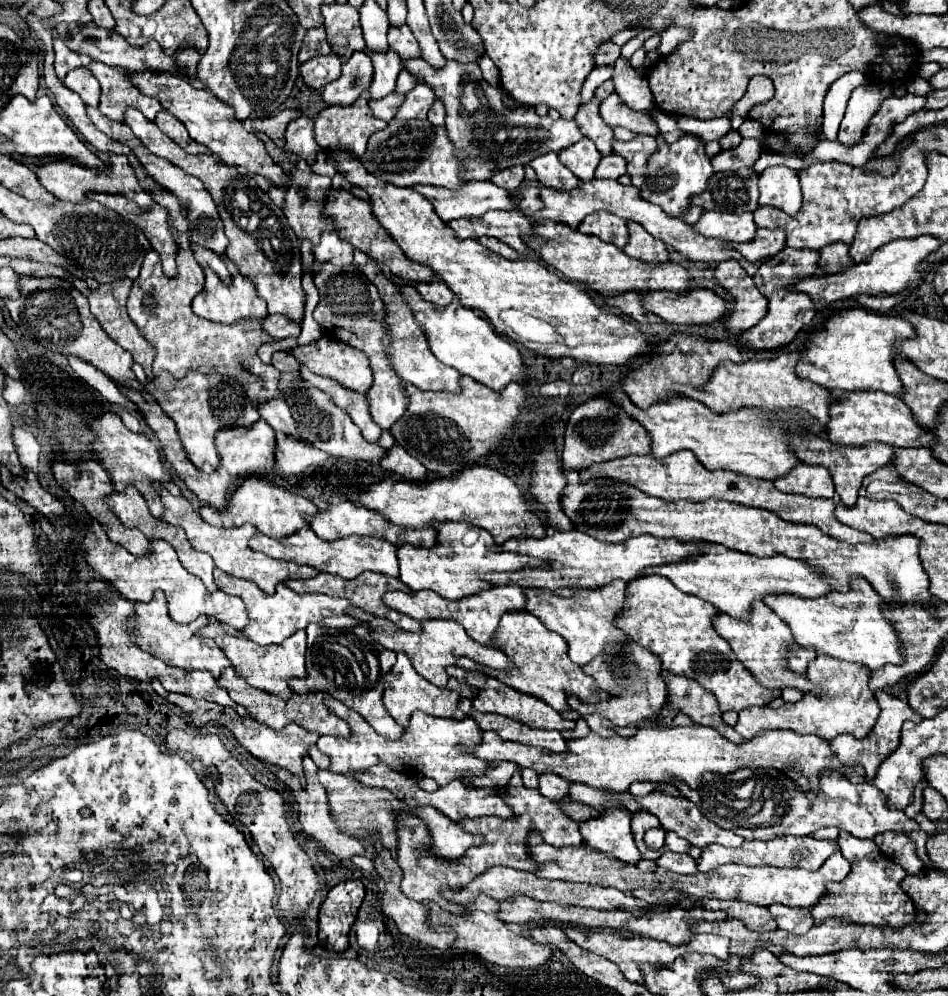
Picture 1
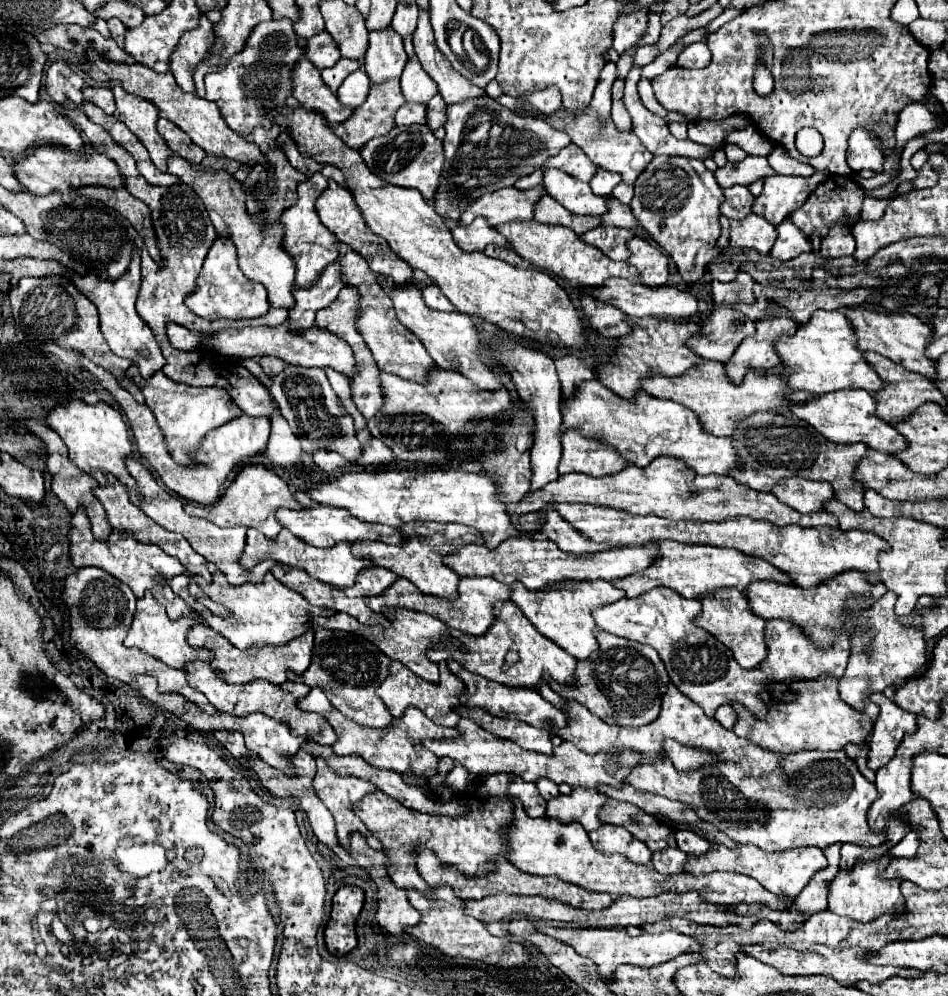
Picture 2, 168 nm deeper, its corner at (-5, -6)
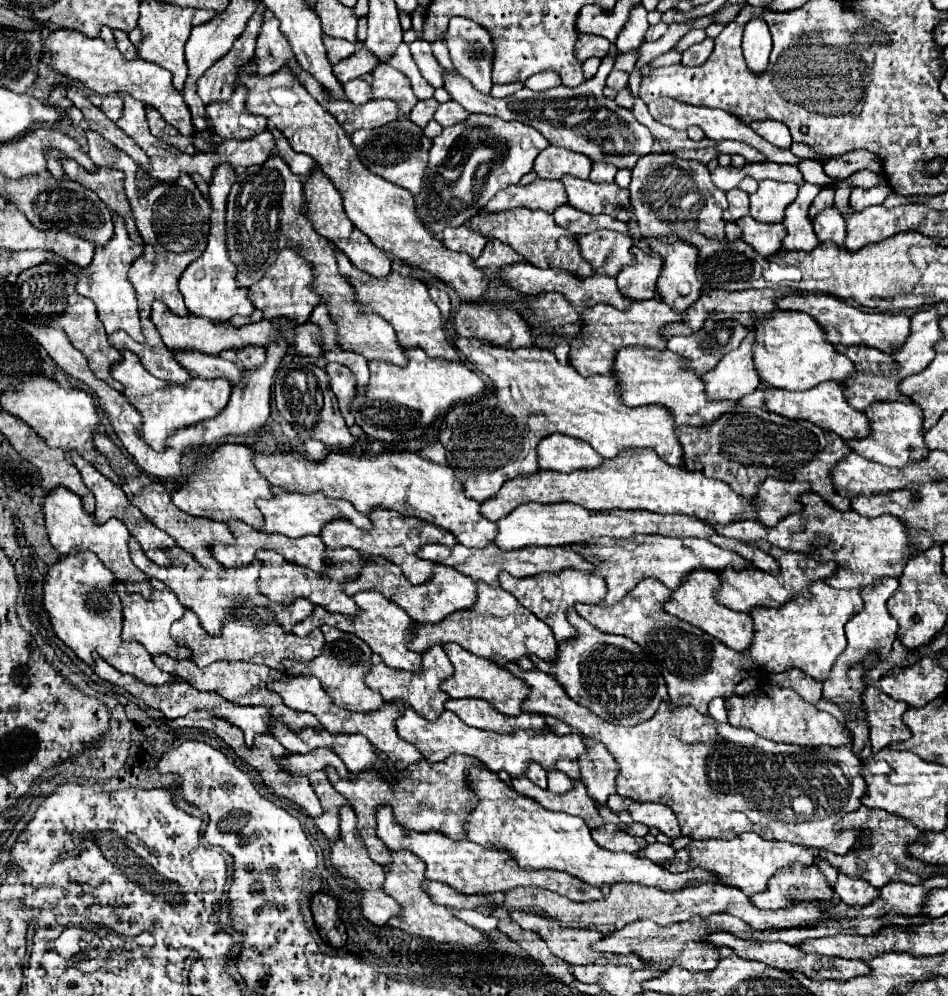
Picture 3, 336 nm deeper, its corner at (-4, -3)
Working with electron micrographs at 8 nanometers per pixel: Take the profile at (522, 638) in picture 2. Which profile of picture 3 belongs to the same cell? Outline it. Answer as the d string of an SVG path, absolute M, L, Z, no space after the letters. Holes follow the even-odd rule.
M478 582L478 598L474 608L470 608L468 612L454 612L436 626L416 626L416 640L412 640L412 652L424 654L432 646L444 646L448 642L456 642L464 650L486 660L504 658L506 662L518 662L520 658L538 656L548 662L558 658L558 642L552 636L552 630L528 608L524 608L514 594L506 592L500 586L488 586L484 582Z

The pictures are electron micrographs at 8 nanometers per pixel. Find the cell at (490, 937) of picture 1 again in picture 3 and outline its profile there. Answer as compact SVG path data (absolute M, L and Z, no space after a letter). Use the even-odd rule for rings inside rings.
M400 850L400 852L392 852L394 860L392 860L392 868L384 868L386 870L386 882L384 882L384 890L402 906L402 916L392 918L388 924L392 928L400 928L412 936L420 936L426 940L434 940L434 942L442 942L442 944L460 944L460 946L490 946L490 940L486 936L482 936L476 928L464 924L462 920L458 920L446 906L438 906L432 902L432 898L428 896L428 892L422 888L426 884L426 864L420 862L412 852L408 850Z

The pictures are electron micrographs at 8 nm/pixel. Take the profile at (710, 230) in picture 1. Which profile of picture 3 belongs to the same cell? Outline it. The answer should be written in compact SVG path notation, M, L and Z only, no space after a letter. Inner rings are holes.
M744 216L736 220L742 230L742 240L750 244L760 256L772 256L780 250L782 238L786 236L786 228L782 224L764 224L752 220L752 216Z

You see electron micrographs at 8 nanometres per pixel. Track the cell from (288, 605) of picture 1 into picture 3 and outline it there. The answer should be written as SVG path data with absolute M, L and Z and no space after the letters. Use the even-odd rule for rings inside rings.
M130 538L130 556L132 556L132 562L150 578L156 578L160 582L164 582L180 600L180 604L184 604L188 610L192 610L198 618L200 618L200 624L202 628L212 634L212 636L220 636L222 628L224 628L224 620L228 616L232 616L236 612L236 604L244 604L244 602L254 602L262 608L266 608L268 612L274 614L274 624L282 626L286 632L292 632L294 624L292 620L288 618L286 610L282 608L284 604L276 604L272 602L268 596L264 596L260 590L258 590L258 572L262 568L262 562L260 560L254 560L250 566L242 568L242 570L234 570L234 568L228 568L226 572L222 574L216 574L216 572L210 572L208 568L200 566L194 556L182 548L170 548L168 556L172 556L172 566L170 568L164 568L164 566L156 566L152 560L148 560L140 548L140 544L136 540Z

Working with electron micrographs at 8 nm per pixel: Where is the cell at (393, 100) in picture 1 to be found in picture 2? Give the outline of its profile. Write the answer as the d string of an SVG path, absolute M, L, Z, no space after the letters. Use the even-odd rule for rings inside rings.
M405 103L397 115L395 115L395 123L397 125L425 125L425 103Z

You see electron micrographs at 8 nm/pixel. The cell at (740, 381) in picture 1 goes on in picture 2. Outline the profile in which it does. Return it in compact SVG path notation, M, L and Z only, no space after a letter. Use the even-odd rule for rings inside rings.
M701 359L701 363L697 363L697 367L691 367L689 371L685 371L685 375L677 375L675 379L645 377L641 381L641 389L651 397L669 399L669 401L681 403L683 407L689 407L695 415L699 415L705 431L709 431L709 435L717 435L717 437L733 435L737 423L741 423L751 413L779 411L779 407L789 409L789 405L791 405L791 401L783 395L789 391L785 377L759 375L755 371L749 371L745 381L741 385L735 385L727 379L721 363L705 361L705 359Z

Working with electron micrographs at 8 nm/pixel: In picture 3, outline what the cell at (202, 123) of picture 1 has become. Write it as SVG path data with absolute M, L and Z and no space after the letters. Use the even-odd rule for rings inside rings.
M56 30L56 32L48 34L46 42L48 42L48 52L42 52L42 60L46 64L50 64L56 72L84 82L96 94L130 94L132 98L136 98L148 106L154 106L168 124L178 128L180 134L184 134L188 138L202 138L202 140L214 138L212 126L208 126L202 132L194 130L190 110L184 104L182 92L178 92L172 86L172 74L168 70L164 70L152 62L146 62L142 58L126 60L118 48L110 48L108 44L104 44L104 40L88 38L80 32Z

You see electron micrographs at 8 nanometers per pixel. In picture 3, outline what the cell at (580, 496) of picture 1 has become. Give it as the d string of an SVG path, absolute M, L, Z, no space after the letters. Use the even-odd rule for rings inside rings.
M528 502L518 506L514 512L510 512L508 516L498 520L498 536L496 536L496 546L504 548L504 550L520 550L526 546L564 546L564 544L582 544L582 542L590 542L592 538L598 536L612 536L612 538L630 538L636 534L662 534L662 536L670 536L670 538L704 538L710 540L712 544L724 548L724 550L732 550L748 560L752 560L756 564L756 568L770 572L770 574L780 574L780 566L778 560L774 560L774 556L770 556L768 552L760 550L754 544L736 540L736 538L726 538L722 534L718 534L710 524L690 518L690 516L662 516L662 514L654 514L654 512L640 512L640 510L612 510L612 512L594 512L594 510L586 510L578 504L572 502L560 502L560 504L536 504L536 502Z

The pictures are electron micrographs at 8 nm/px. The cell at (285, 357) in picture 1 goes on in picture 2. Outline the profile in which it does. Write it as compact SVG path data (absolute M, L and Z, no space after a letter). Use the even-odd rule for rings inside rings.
M261 357L261 359L255 359L255 361L263 367L265 375L269 375L269 377L279 375L283 371L283 367L285 367L285 363L281 359L277 359L277 357Z

